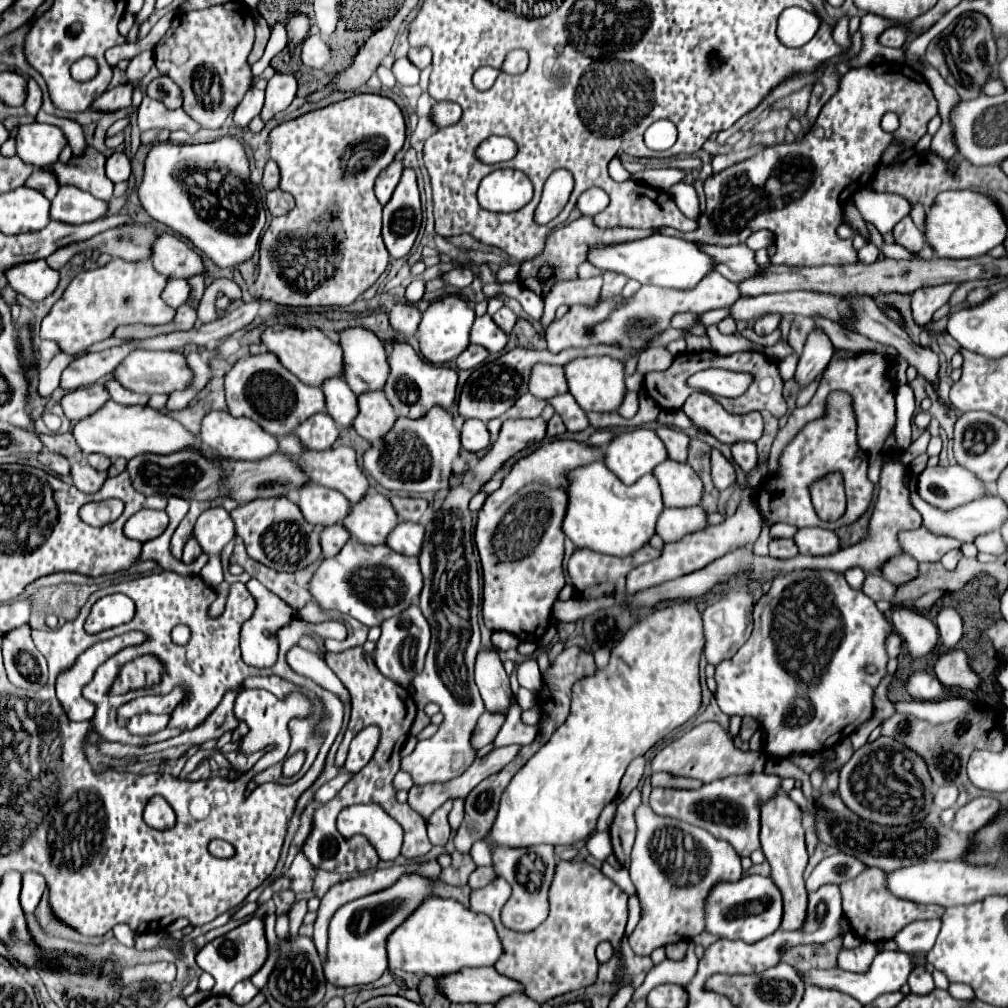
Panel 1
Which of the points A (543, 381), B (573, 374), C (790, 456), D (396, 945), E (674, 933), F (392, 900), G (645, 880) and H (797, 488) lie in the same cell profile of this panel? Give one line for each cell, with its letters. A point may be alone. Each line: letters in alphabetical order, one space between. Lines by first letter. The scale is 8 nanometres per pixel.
A
B
C H
D
E G
F

